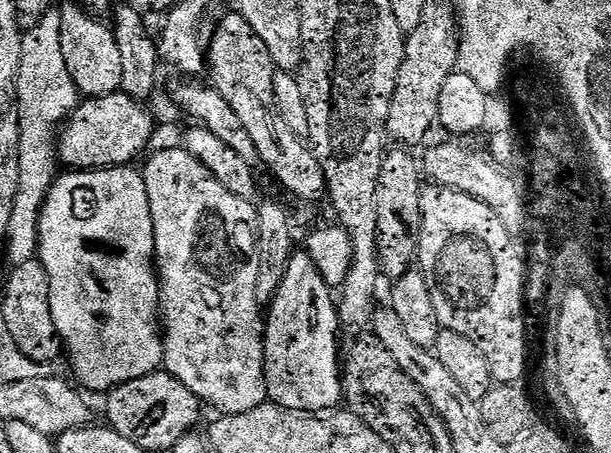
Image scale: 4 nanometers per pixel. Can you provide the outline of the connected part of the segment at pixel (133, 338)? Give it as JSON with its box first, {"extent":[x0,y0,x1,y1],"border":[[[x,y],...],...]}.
{"extent":[39,165,165,392],"border":[[[126,165],[123,167],[102,167],[92,171],[80,169],[70,170],[69,175],[58,174],[53,180],[53,187],[41,206],[41,220],[39,229],[39,258],[41,264],[47,269],[49,288],[51,289],[51,317],[57,326],[57,334],[64,346],[67,348],[67,359],[73,362],[73,371],[77,374],[76,382],[82,388],[90,387],[93,391],[108,392],[110,389],[125,384],[127,381],[141,379],[162,366],[165,358],[165,344],[162,336],[157,336],[157,309],[162,306],[158,274],[155,270],[155,233],[153,232],[153,218],[151,207],[147,201],[145,189],[145,178],[136,166]]]}

